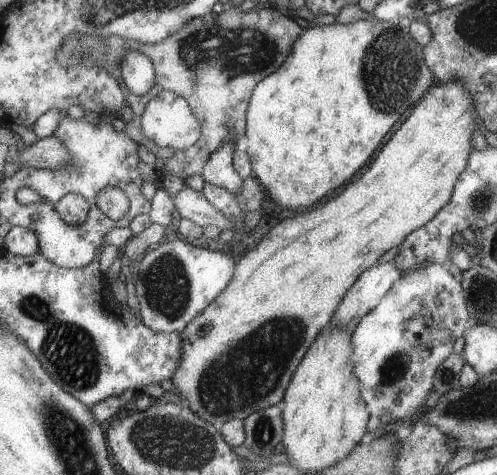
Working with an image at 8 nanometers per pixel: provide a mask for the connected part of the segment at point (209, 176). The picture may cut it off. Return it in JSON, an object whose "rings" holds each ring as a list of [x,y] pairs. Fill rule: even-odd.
{"rings":[[[227,140],[217,152],[211,155],[204,168],[203,180],[219,187],[225,188],[233,194],[243,190],[244,178],[234,167],[235,152],[237,152],[237,141]]]}

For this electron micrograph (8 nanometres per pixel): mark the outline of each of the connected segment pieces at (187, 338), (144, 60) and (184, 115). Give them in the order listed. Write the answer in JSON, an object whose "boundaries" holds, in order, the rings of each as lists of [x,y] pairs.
{"boundaries":[[[[461,80],[449,84],[435,82],[415,112],[377,153],[371,168],[353,180],[355,184],[343,188],[337,198],[270,228],[259,244],[237,263],[231,284],[180,332],[184,354],[172,383],[182,404],[211,424],[245,420],[255,412],[282,404],[295,371],[361,275],[377,265],[391,248],[400,246],[412,232],[429,224],[451,202],[459,176],[467,170],[471,152],[475,150],[471,140],[479,132],[477,121],[481,120],[475,96]]],[[[129,52],[121,64],[122,80],[137,95],[147,95],[157,87],[153,61],[141,52]]],[[[161,90],[145,106],[141,116],[141,128],[147,138],[153,140],[159,147],[175,148],[176,151],[192,147],[202,137],[202,124],[193,112],[190,104],[182,96],[170,90]]]]}

